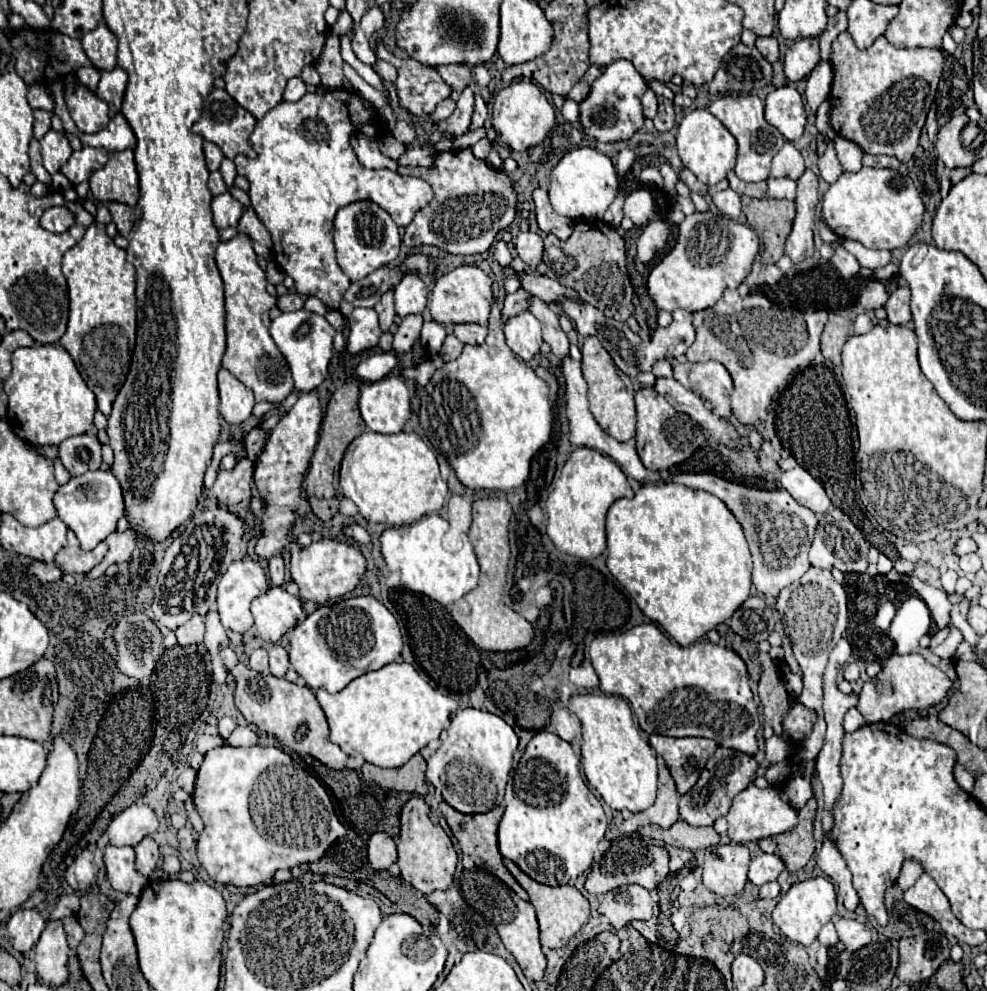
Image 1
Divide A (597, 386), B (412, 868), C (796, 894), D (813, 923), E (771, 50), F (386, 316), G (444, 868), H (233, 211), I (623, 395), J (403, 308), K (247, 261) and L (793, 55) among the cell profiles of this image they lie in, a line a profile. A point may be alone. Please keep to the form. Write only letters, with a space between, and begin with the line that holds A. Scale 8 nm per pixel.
A I
B G
C D
E
F
H
J
K
L

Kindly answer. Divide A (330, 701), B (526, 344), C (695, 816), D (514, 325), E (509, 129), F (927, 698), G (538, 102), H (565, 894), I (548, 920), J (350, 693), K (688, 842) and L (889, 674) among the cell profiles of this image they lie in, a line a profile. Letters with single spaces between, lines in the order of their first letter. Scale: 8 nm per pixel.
A J
B D
C
E G
F L
H I
K

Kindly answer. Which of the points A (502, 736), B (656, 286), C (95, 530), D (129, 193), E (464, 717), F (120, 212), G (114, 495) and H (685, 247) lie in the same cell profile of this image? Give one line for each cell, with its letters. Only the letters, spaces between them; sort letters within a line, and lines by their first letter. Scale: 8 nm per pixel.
A E
B H
C G
D
F

